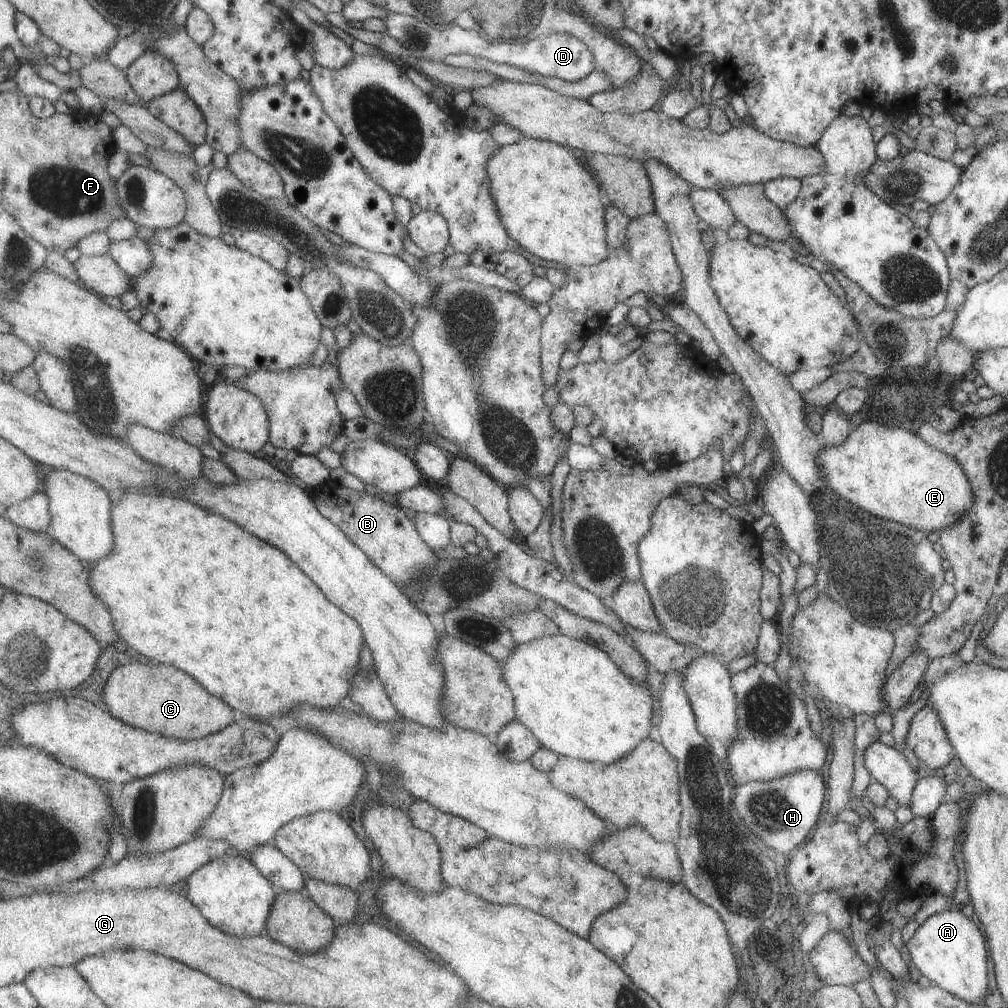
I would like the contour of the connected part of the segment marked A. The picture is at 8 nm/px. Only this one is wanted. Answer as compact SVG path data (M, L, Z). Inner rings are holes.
M945 908L928 916L904 946L907 948L910 961L931 984L972 1006L985 998L987 994L985 939L975 923L961 912L961 908Z

